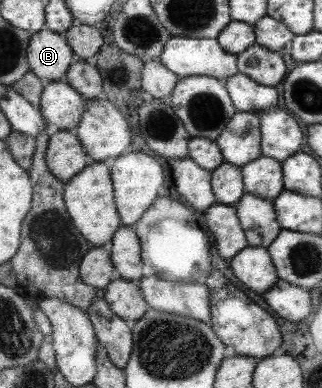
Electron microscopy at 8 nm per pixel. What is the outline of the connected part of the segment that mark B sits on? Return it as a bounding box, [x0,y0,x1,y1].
[25,28,71,82]

